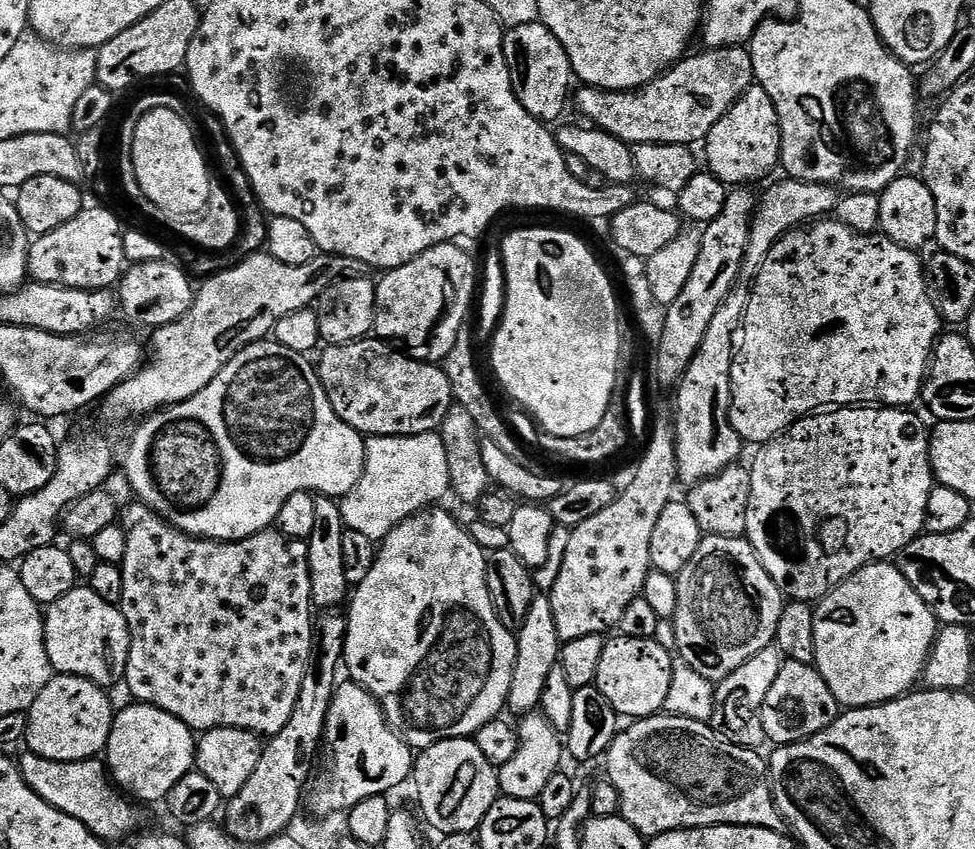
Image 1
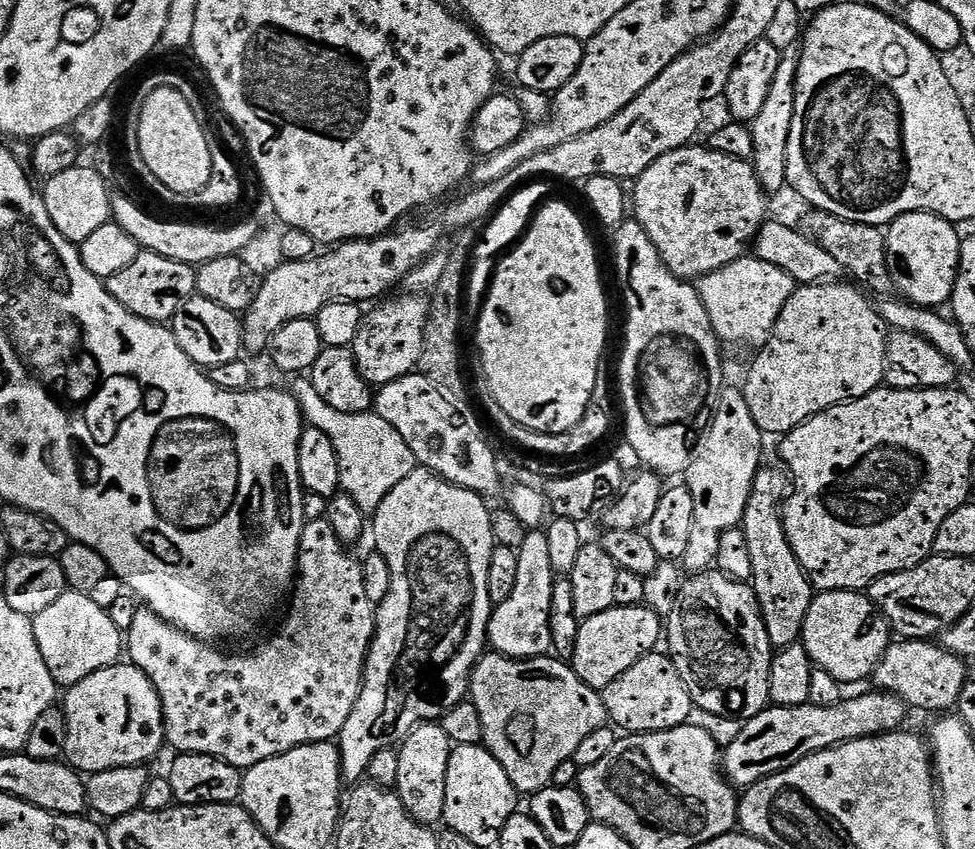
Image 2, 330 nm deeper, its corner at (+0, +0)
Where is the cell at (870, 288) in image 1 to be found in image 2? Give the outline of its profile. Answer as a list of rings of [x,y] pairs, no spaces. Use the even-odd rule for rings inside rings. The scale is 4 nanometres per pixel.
[[[844,283],[797,287],[774,326],[772,337],[765,347],[759,349],[757,356],[760,357],[753,362],[748,372],[748,385],[743,385],[742,391],[761,433],[773,432],[776,438],[783,437],[827,408],[846,400],[862,398],[885,383],[889,329],[880,317],[877,305],[871,304],[867,300],[869,297],[859,287]]]

